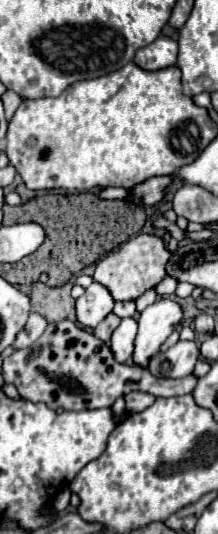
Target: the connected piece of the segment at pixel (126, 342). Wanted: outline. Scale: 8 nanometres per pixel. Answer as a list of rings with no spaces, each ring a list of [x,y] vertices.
[[[121,319],[121,325],[111,335],[111,353],[115,361],[125,363],[133,353],[133,339],[137,333],[137,321],[135,319]]]

